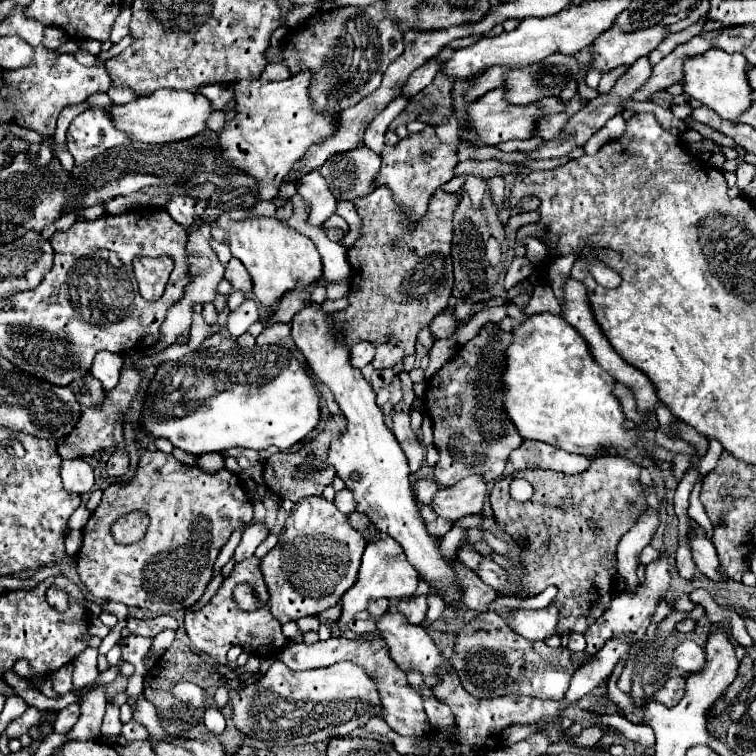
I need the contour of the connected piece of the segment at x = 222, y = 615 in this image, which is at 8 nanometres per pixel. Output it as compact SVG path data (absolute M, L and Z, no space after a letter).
M251 558L247 562L239 562L235 564L231 576L227 580L223 580L221 588L217 590L217 594L199 610L187 610L185 616L185 628L189 634L189 640L193 642L193 646L205 654L209 654L217 664L225 664L227 662L227 652L233 644L241 644L245 650L265 650L265 652L255 652L261 656L275 656L279 650L283 650L283 646L287 646L287 638L281 632L279 622L275 622L275 618L271 618L271 612L265 606L259 606L257 610L241 610L237 606L237 602L233 600L233 590L237 584L251 584L257 600L261 604L267 602L267 586L263 582L263 574L259 570L259 560Z

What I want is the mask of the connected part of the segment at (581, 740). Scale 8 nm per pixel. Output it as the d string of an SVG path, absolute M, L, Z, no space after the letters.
M590 726L586 727L587 732L585 734L581 734L575 742L577 742L577 746L595 746L605 735L605 731L598 726Z

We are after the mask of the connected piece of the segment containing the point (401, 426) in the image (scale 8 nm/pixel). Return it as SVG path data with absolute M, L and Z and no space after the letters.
M393 410L391 412L391 422L393 422L393 434L399 440L403 452L407 454L409 460L409 468L411 472L417 472L425 460L425 450L419 442L419 438L413 434L413 430L409 428L409 412L403 410Z

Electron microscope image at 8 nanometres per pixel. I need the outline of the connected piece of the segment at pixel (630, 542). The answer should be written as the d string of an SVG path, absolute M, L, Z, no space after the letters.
M645 510L639 522L623 536L623 540L617 546L617 572L625 580L625 592L635 592L639 588L637 568L639 568L639 556L641 550L651 542L651 536L659 524L657 512Z

